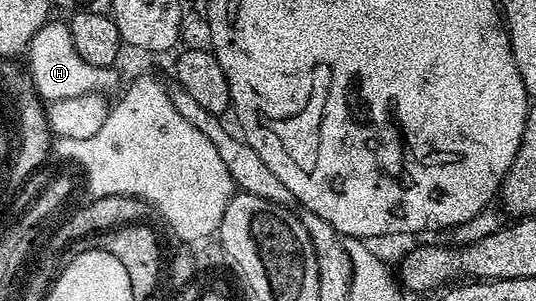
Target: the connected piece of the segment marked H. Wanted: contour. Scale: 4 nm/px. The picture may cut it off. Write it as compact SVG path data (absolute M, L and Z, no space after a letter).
M51 19L42 25L40 31L36 31L36 35L30 40L29 53L28 72L34 90L43 102L102 95L107 92L105 89L119 88L118 77L113 68L92 67L92 63L84 63L84 59L76 55L76 47L72 47L70 27L65 20Z

